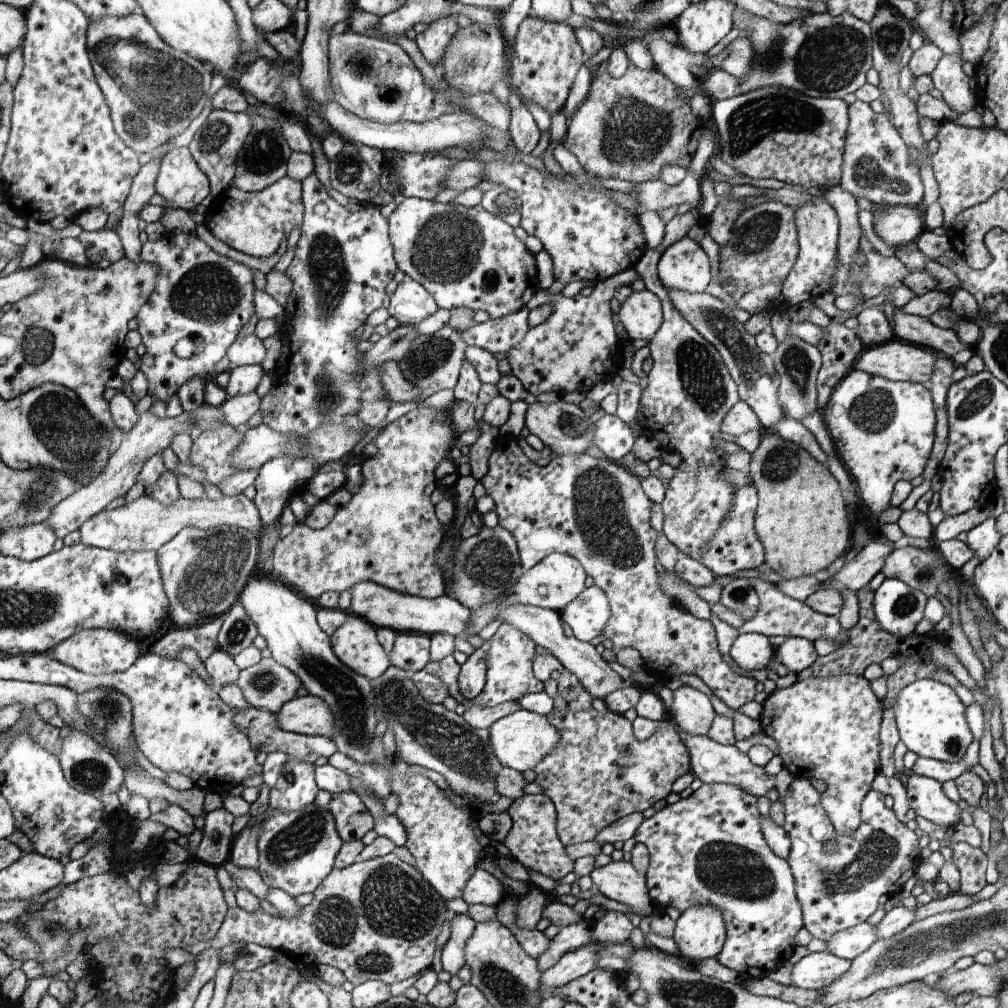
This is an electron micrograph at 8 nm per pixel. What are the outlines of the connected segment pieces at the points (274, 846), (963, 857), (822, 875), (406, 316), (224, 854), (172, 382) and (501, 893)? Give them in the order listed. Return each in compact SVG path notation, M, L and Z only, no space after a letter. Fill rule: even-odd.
M308 804L296 812L276 810L270 818L264 818L258 828L256 869L271 888L282 889L294 897L312 894L335 869L335 858L343 839L335 827L335 817L327 807Z
M966 841L954 844L951 865L953 864L956 864L961 874L961 894L977 894L987 885L987 855L980 847L971 846Z
M794 779L788 786L786 794L779 798L784 806L785 824L783 827L791 842L788 862L795 873L798 885L796 896L802 911L803 927L816 940L826 943L835 936L836 932L848 930L852 926L866 922L880 906L880 898L884 894L890 897L898 893L902 886L916 874L919 861L913 853L918 848L919 832L911 831L901 820L898 820L893 808L886 806L884 798L886 794L878 790L870 789L867 792L862 803L860 826L856 832L848 836L836 832L828 814L824 812L822 794L817 792L808 779ZM832 840L836 842L836 846L832 850L826 850L828 842Z
M409 277L397 284L388 302L389 316L394 316L400 325L419 324L439 309L428 290Z
M224 807L207 812L203 837L194 850L194 858L214 867L229 860L230 846L234 840L232 822L234 816Z
M167 233L162 238L146 241L143 244L140 258L148 264L160 264L160 272L156 276L154 290L148 297L139 314L136 315L138 332L146 352L140 358L140 370L144 372L148 382L148 394L152 395L155 402L163 401L166 405L179 390L192 379L199 379L214 374L215 365L227 355L232 344L239 337L239 332L251 322L252 318L252 274L248 266L234 259L216 253L208 244L202 241L196 233L174 234ZM180 338L199 338L204 342L194 358L176 358L174 344Z
M480 869L472 876L464 891L464 901L467 904L486 904L495 906L506 896L504 884L497 880L492 874Z

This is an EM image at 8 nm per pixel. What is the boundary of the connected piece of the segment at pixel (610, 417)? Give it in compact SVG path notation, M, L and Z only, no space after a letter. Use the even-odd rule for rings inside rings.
M604 414L592 428L592 445L611 461L618 461L635 446L635 434L615 414Z

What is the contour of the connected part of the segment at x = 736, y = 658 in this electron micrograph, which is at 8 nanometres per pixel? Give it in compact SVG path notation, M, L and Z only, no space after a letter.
M744 633L736 638L729 654L730 658L745 671L762 670L762 668L767 668L766 666L768 666L772 658L775 658L775 649L775 646L770 643L768 636L758 633Z

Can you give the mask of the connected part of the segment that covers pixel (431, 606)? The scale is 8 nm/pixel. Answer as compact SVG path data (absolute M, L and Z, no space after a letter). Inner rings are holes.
M362 581L351 588L351 595L348 611L350 614L364 617L364 620L372 621L372 624L376 624L380 629L391 628L398 633L413 632L428 636L448 633L454 637L461 636L468 628L470 620L471 610L446 594L439 596L438 599L428 600L388 590L375 582Z

